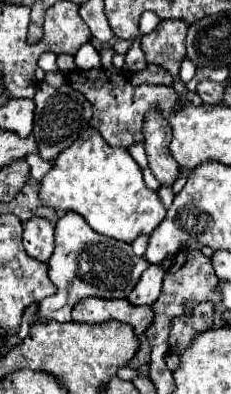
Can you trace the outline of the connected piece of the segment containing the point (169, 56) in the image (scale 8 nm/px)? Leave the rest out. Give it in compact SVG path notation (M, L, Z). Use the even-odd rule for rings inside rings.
M162 20L150 34L142 36L140 42L148 64L156 64L172 74L174 78L172 88L176 90L176 94L188 98L192 104L202 104L200 96L190 94L186 90L186 84L180 82L178 76L180 64L186 56L186 46L184 46L186 32L188 32L188 24L184 20Z

